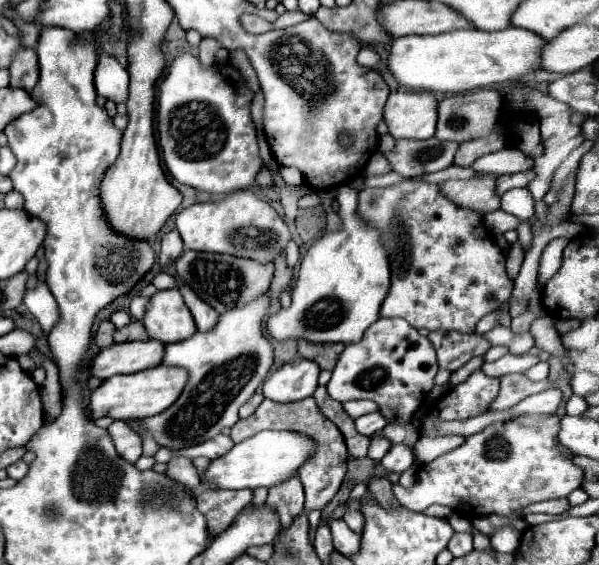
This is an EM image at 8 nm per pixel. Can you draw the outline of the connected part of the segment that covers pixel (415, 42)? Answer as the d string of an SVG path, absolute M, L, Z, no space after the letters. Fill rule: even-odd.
M516 26L498 32L454 30L446 34L410 34L392 42L388 68L398 84L410 90L458 94L474 88L488 88L492 84L516 82L538 70L546 44L546 38Z

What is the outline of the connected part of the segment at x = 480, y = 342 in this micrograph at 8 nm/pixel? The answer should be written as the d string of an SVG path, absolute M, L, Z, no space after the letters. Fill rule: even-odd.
M430 332L428 340L432 342L438 358L438 366L446 370L460 368L474 356L488 352L490 344L478 334L462 332Z

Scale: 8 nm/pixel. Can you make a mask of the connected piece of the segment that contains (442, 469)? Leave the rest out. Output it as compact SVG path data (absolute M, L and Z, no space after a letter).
M542 414L542 416L526 416L526 418L520 418L520 420L506 422L506 424L488 426L484 432L468 436L466 442L464 442L462 446L450 450L450 454L442 454L442 456L438 456L436 460L432 460L430 464L424 464L424 466L418 470L418 480L416 480L416 484L414 484L412 488L404 488L404 486L396 484L396 486L394 486L394 494L396 494L396 498L400 500L400 504L402 504L404 508L412 510L412 512L422 512L422 510L426 510L430 504L442 504L442 506L452 508L454 514L458 514L458 516L462 516L462 518L468 518L468 520L472 520L474 516L488 516L488 514L500 514L500 516L510 516L510 518L514 518L514 512L516 512L518 508L524 508L524 506L528 506L528 504L532 504L532 502L550 500L550 498L566 498L572 490L580 488L580 484L582 484L582 470L572 464L570 452L564 450L564 448L556 442L558 430L560 430L560 418L554 416L554 414L548 414L548 416L546 416L546 414Z

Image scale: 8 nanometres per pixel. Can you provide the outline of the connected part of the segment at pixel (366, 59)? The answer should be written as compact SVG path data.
M362 48L358 52L358 62L362 66L376 66L380 62L380 56L374 52L374 50L368 50L368 48Z

